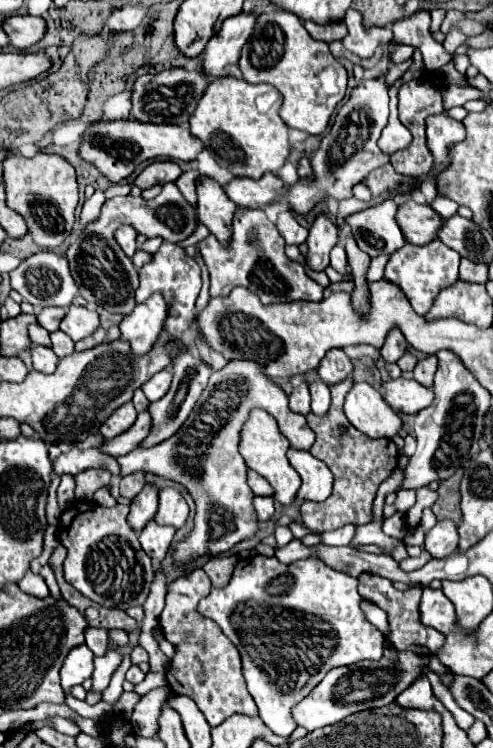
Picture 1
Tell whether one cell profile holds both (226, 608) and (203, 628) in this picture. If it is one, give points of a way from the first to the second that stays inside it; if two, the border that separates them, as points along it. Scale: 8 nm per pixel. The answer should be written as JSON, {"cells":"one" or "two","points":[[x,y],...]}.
{"cells":"two","points":[[211,587],[210,594],[203,600],[200,600],[197,607],[198,612],[216,622],[222,629],[222,632],[234,643],[238,651]]}

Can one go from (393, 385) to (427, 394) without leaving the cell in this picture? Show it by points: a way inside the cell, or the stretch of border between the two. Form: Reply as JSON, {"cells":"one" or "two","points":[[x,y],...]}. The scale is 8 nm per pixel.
{"cells":"one","points":[[410,393]]}

